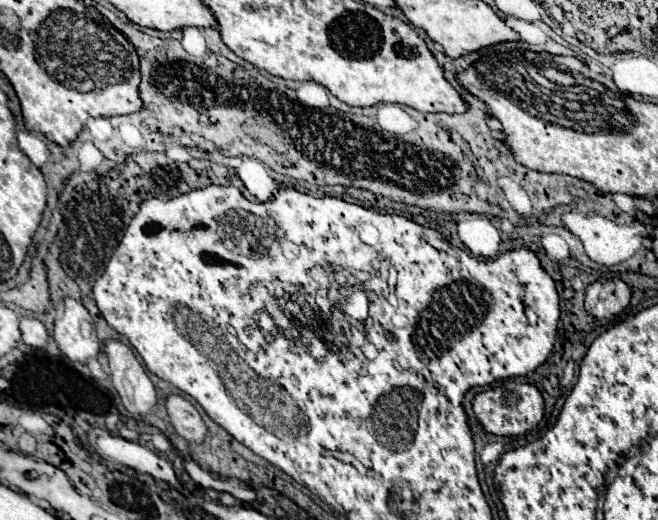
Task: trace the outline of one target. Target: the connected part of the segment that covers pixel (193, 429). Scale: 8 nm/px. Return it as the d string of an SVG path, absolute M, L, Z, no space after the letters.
M171 394L167 398L165 406L167 406L169 420L179 436L183 436L189 442L197 442L197 444L201 444L205 440L207 426L203 422L201 414L197 412L197 408L189 400L185 400L179 394Z

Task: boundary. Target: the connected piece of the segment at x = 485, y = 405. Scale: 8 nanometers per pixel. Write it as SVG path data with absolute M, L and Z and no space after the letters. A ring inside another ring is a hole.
M503 380L503 386L493 386L491 390L479 392L473 398L473 412L485 432L497 436L519 436L535 428L543 418L543 396L533 384L521 384L513 380ZM503 398L503 400L501 400Z

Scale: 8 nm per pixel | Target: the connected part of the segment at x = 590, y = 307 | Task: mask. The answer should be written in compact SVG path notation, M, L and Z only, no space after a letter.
M619 280L593 282L585 290L585 310L595 318L613 318L625 310L631 300L629 286Z

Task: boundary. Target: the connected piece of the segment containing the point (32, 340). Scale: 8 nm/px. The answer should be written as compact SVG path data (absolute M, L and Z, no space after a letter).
M21 316L21 334L23 334L23 342L31 348L45 348L47 346L47 328L31 318L31 316Z

